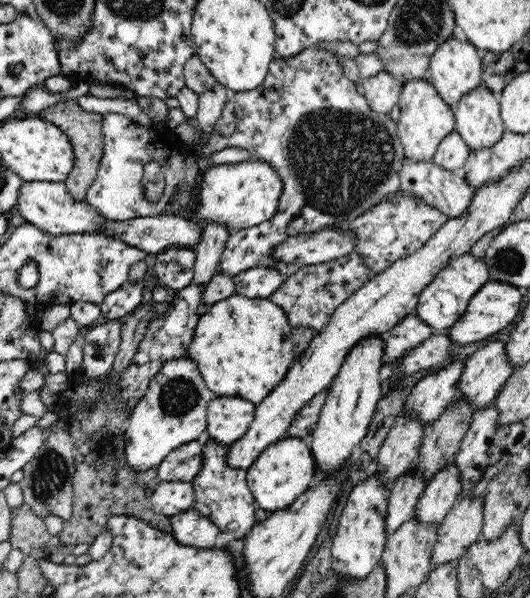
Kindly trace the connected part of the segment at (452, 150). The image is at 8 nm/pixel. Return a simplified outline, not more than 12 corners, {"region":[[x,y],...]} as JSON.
{"region":[[453,131],[440,141],[433,162],[460,173],[471,152]]}

